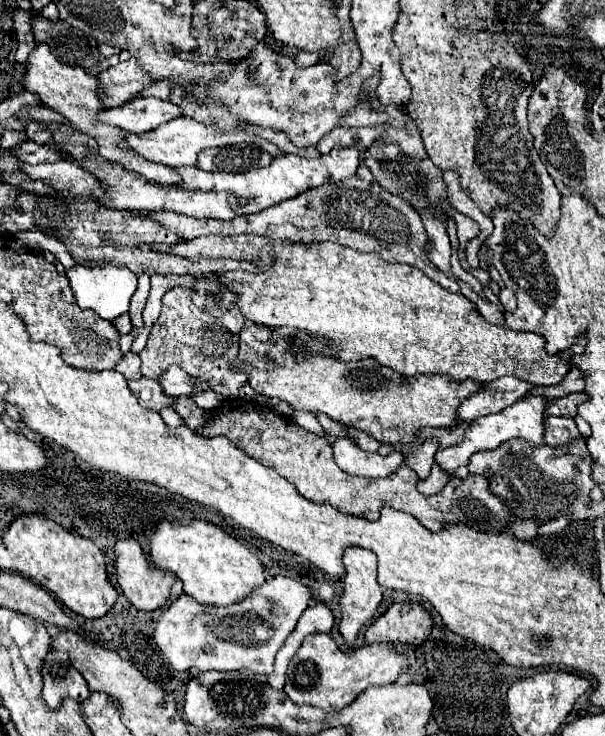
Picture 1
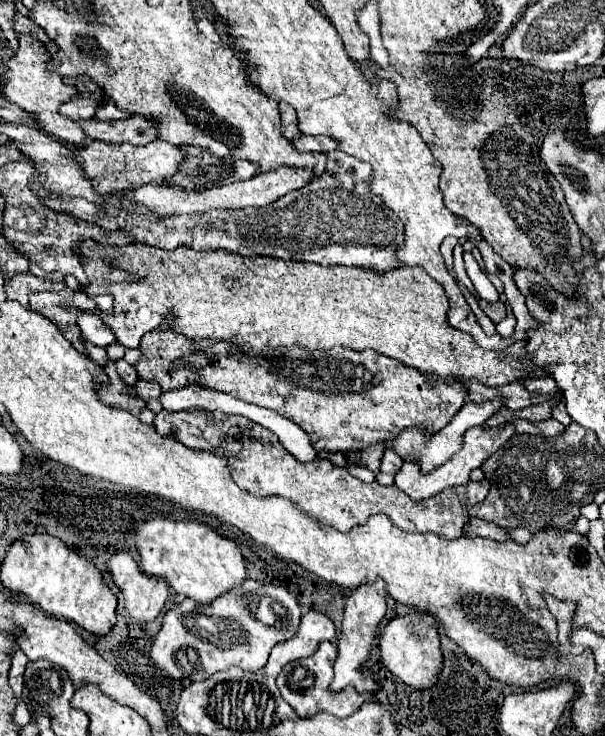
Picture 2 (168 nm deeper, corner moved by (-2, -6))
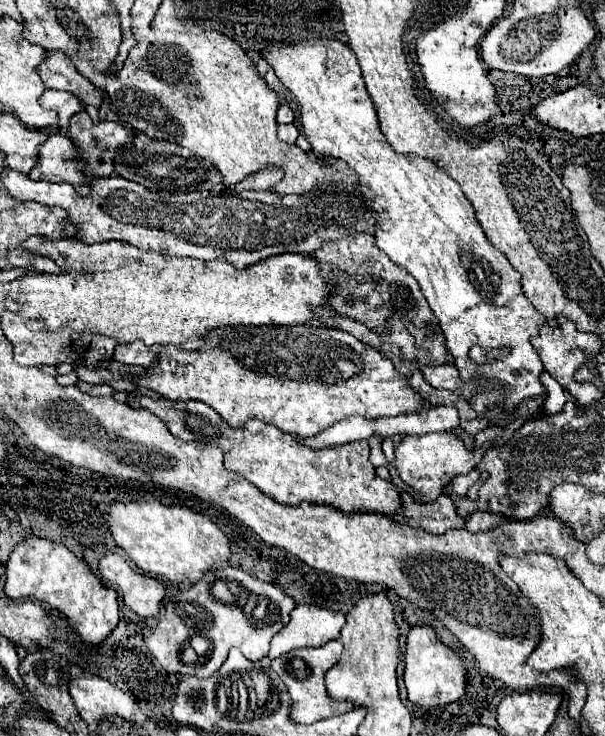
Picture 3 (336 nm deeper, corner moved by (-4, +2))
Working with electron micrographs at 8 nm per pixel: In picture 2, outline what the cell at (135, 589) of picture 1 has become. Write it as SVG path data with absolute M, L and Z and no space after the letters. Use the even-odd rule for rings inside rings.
M115 553L107 563L115 585L125 595L125 609L129 615L141 623L153 621L167 601L167 583L157 577L145 575L135 563L133 555Z

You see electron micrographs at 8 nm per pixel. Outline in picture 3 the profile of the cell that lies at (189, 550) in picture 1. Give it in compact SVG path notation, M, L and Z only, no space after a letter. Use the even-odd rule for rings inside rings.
M141 501L141 503L113 503L109 509L109 529L119 547L123 547L133 563L153 577L167 579L169 583L183 583L185 579L189 583L197 583L203 579L207 571L217 571L221 565L225 565L231 557L231 545L229 539L223 535L219 527L213 527L213 521L203 515L195 513L187 507L165 507L159 501Z

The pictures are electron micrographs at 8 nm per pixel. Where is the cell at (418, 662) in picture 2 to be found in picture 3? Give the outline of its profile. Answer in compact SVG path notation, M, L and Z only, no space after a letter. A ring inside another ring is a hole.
M413 625L405 643L405 687L409 699L421 707L437 707L457 701L465 693L465 667L455 651L443 645L429 625Z

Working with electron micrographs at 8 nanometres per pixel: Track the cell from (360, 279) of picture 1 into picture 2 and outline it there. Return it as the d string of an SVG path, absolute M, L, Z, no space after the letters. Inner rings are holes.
M89 241L77 243L77 257L85 267L89 277L89 285L75 291L73 299L61 303L65 309L77 309L83 313L97 315L97 307L91 295L97 295L99 287L105 287L113 297L113 313L105 317L99 313L97 317L113 331L117 341L129 349L137 349L139 341L145 333L159 329L161 325L169 325L175 333L189 337L191 341L199 339L215 339L227 341L235 345L243 345L253 353L269 353L277 346L291 347L303 345L307 349L331 349L331 347L349 347L355 351L373 349L381 355L393 357L407 367L415 367L421 373L435 375L441 379L447 377L477 377L487 387L499 387L511 381L519 381L527 377L547 377L549 373L537 367L525 351L525 341L517 341L505 351L485 351L481 349L469 333L457 331L447 323L449 299L441 285L433 281L427 273L417 267L401 267L387 271L383 275L373 275L363 271L361 267L323 267L315 263L299 263L299 261L283 261L273 257L239 257L227 251L193 251L187 247L177 247L173 251L149 247L149 245L119 245L105 247ZM119 267L127 273L139 275L137 283L113 283L109 281L109 269ZM509 355L517 355L525 369L515 369L509 363Z

